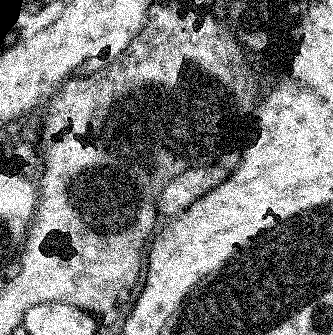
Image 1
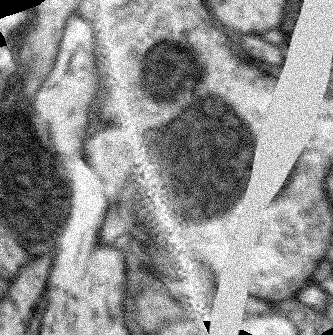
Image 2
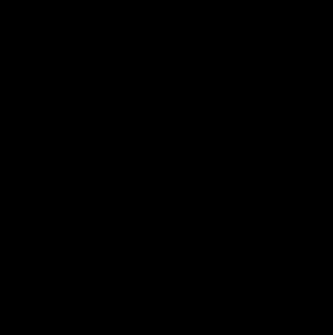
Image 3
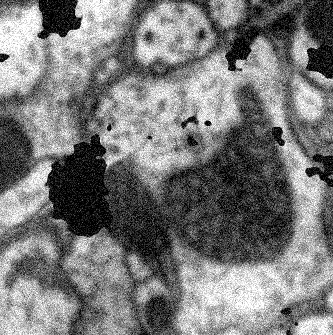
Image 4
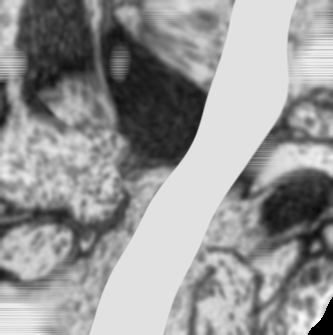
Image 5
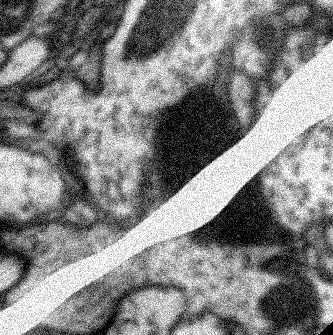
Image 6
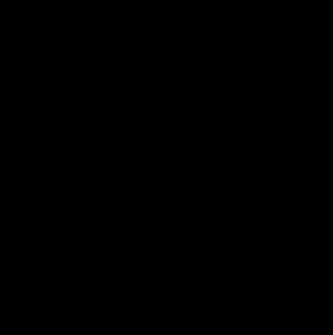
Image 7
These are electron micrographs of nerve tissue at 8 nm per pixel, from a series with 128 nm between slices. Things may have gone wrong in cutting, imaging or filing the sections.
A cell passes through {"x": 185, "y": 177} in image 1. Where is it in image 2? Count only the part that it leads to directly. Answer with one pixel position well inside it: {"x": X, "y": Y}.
{"x": 109, "y": 160}

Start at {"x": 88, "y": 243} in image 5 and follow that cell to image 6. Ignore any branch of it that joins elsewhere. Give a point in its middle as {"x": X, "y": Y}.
{"x": 78, "y": 212}

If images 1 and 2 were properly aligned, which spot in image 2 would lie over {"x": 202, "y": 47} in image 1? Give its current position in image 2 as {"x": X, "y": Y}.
{"x": 195, "y": 239}

